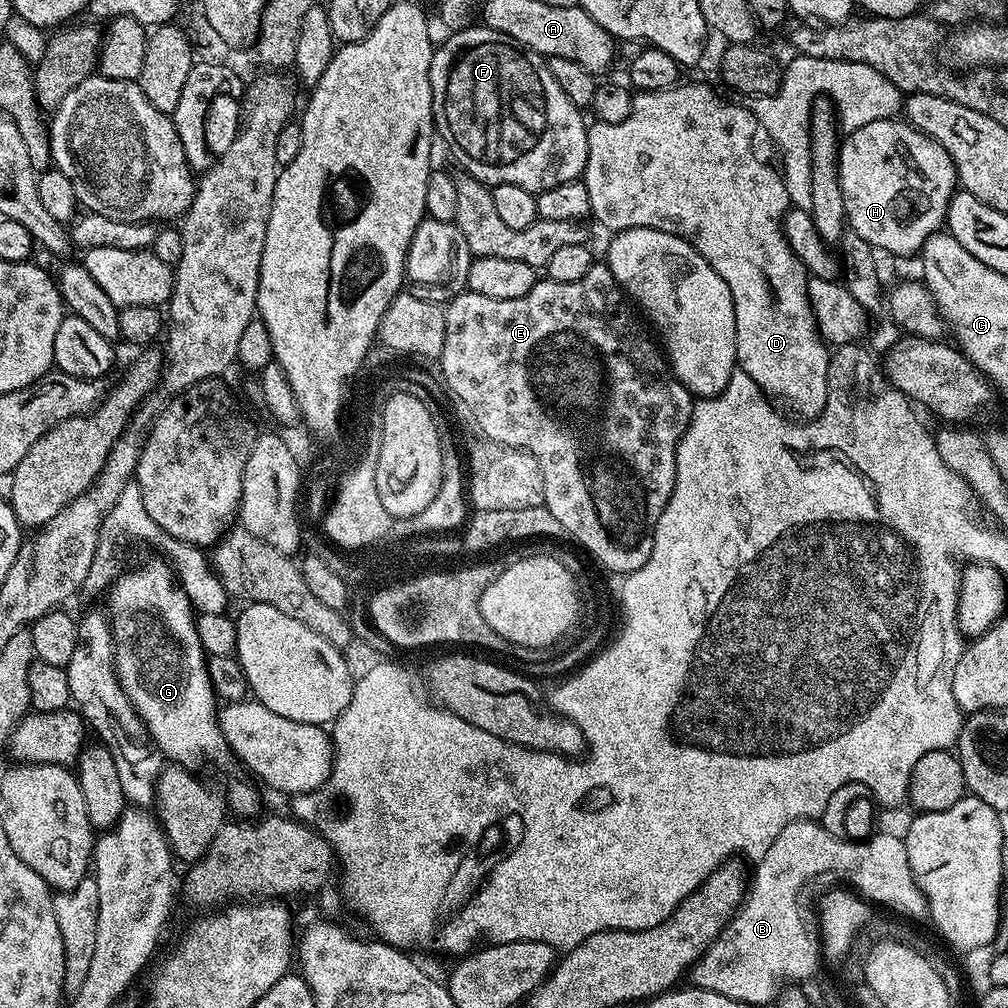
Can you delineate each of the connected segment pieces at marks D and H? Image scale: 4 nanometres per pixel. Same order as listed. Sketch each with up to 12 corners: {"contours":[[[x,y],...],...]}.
{"contours":[[[708,84],[589,127],[612,234],[690,242],[730,286],[736,362],[800,418],[830,348],[774,145]],[[904,118],[851,129],[847,227],[917,255],[945,227],[956,167]]]}

